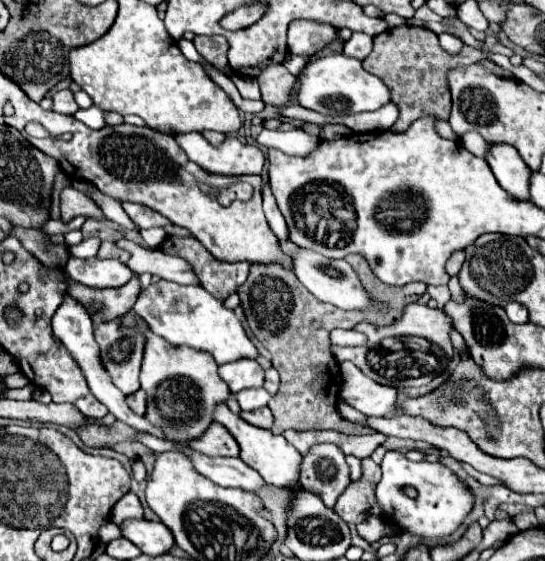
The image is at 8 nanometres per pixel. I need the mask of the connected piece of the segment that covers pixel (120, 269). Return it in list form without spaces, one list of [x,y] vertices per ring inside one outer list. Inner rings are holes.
[[[69,258],[65,272],[69,278],[89,286],[89,288],[119,288],[129,282],[133,272],[117,260],[103,258]]]

